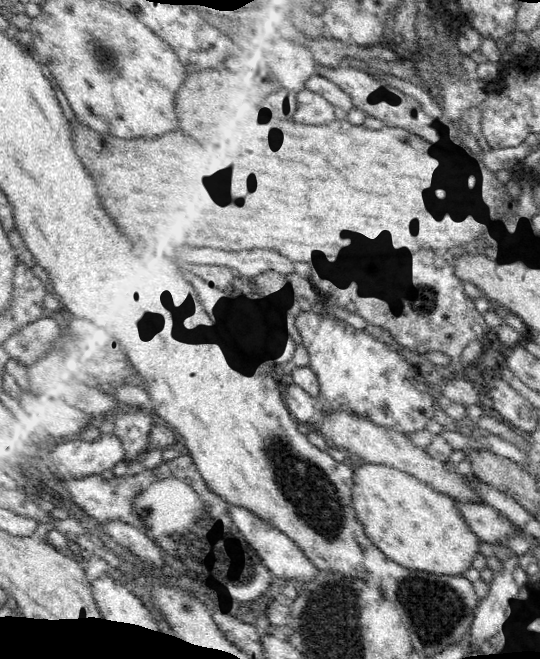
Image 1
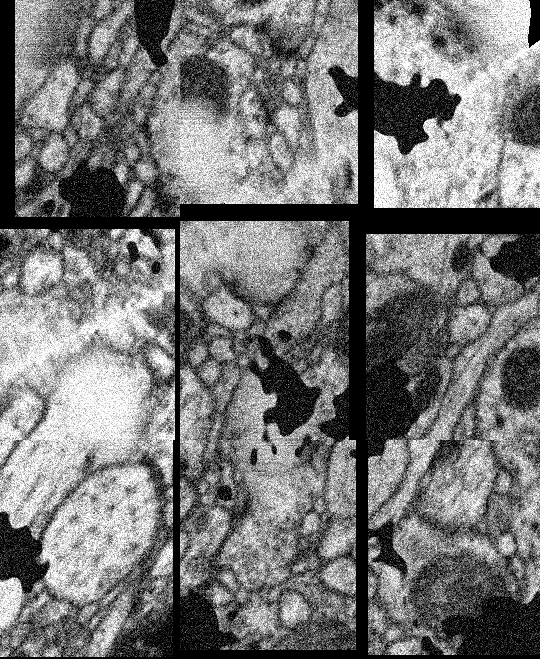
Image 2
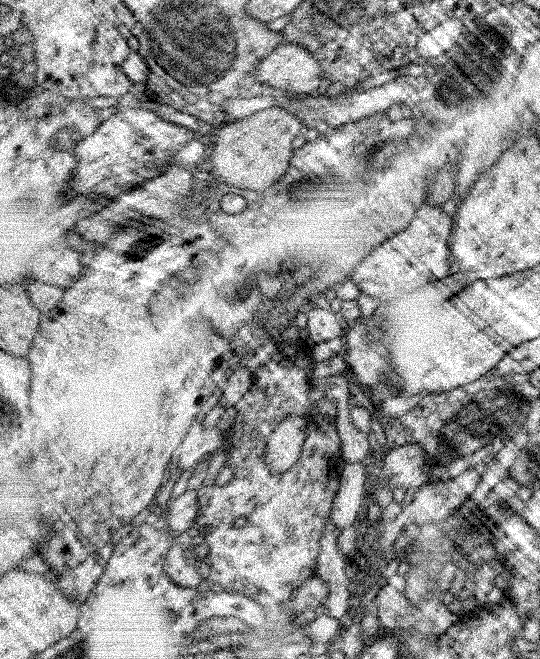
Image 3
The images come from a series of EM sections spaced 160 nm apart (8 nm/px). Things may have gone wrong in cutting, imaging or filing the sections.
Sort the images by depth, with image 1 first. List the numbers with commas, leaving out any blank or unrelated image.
1, 3, 2

